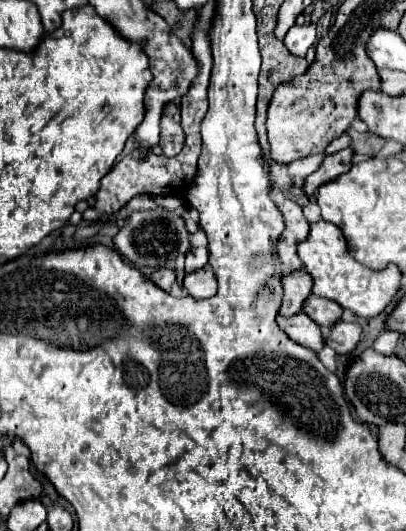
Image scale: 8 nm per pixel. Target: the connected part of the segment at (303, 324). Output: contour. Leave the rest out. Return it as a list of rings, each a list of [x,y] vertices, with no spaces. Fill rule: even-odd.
[[[297,313],[297,315],[291,315],[291,317],[277,315],[277,325],[291,339],[295,339],[297,343],[305,343],[313,351],[319,351],[323,347],[321,327],[317,323],[313,323],[305,313]]]

